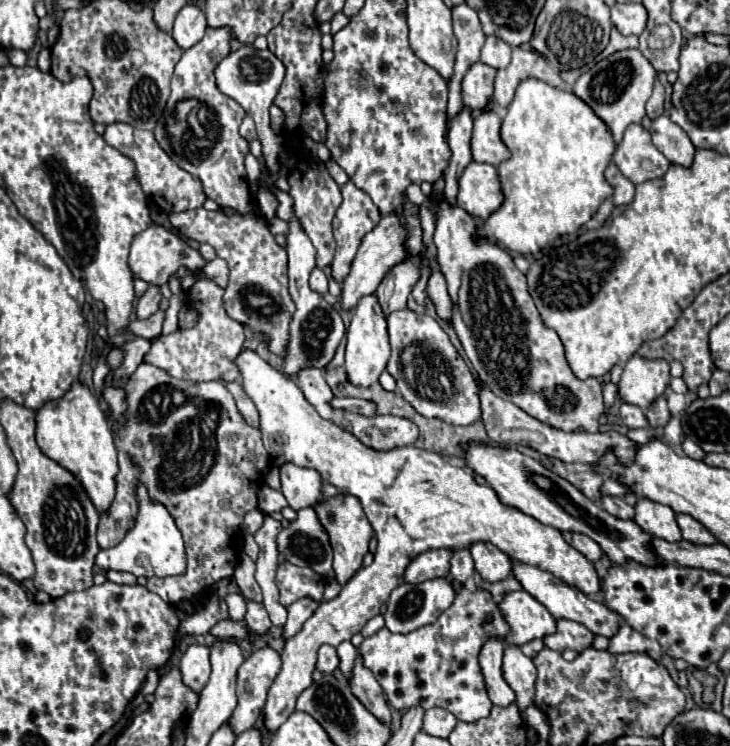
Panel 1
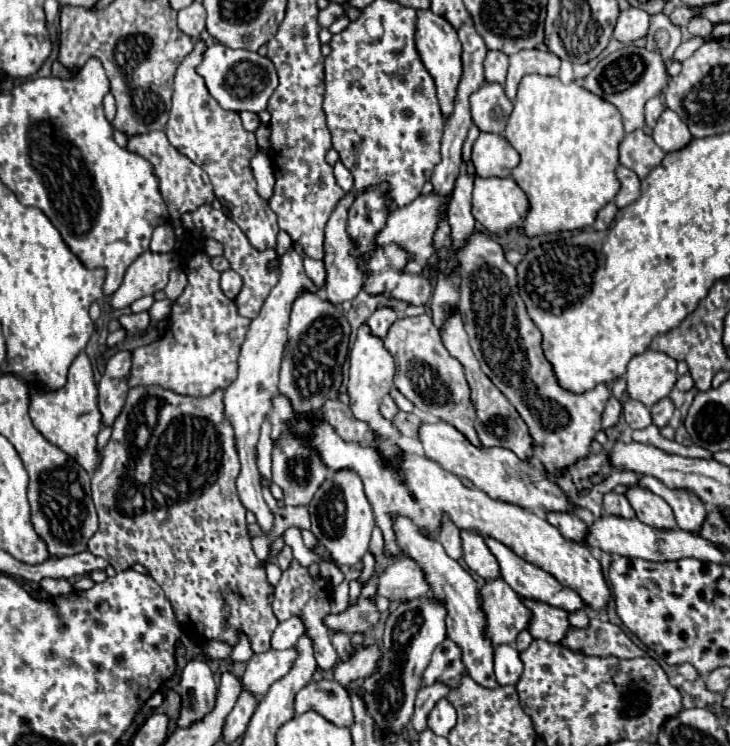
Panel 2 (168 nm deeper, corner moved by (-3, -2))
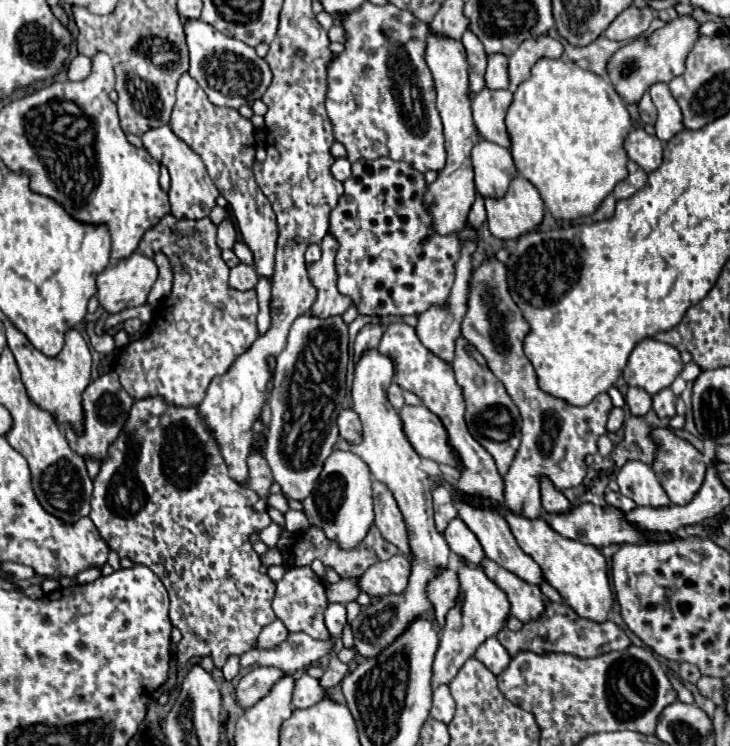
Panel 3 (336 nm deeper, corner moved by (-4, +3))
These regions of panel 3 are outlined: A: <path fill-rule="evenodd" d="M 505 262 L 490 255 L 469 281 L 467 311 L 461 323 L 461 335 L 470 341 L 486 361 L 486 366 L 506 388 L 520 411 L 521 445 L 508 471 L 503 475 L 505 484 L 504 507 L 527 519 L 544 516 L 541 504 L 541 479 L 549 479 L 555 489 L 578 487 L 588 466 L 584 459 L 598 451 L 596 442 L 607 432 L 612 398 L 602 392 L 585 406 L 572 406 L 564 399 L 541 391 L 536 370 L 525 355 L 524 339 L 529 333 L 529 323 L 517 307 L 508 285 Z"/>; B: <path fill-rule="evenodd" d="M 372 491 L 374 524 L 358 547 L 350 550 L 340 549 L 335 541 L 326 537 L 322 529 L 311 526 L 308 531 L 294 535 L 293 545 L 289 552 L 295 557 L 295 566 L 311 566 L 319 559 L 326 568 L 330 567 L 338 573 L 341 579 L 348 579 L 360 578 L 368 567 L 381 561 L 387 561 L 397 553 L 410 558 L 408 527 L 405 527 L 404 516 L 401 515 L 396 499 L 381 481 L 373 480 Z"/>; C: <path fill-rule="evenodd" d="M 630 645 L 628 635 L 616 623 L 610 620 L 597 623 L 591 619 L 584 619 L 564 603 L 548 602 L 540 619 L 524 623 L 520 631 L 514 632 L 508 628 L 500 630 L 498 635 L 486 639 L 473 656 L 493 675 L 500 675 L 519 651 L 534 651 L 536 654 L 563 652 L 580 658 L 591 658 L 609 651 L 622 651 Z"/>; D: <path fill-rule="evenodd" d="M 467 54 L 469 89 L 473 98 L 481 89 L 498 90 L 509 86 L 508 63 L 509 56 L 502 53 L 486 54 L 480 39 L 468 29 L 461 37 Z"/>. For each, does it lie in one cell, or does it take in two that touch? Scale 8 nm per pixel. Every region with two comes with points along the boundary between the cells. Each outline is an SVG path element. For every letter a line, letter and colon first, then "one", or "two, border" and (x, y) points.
A: one
B: two, border (373, 525), (386, 539), (399, 552)
C: two, border (495, 636), (504, 647), (512, 657)
D: two, border (489, 56), (486, 59), (484, 71), (485, 86)

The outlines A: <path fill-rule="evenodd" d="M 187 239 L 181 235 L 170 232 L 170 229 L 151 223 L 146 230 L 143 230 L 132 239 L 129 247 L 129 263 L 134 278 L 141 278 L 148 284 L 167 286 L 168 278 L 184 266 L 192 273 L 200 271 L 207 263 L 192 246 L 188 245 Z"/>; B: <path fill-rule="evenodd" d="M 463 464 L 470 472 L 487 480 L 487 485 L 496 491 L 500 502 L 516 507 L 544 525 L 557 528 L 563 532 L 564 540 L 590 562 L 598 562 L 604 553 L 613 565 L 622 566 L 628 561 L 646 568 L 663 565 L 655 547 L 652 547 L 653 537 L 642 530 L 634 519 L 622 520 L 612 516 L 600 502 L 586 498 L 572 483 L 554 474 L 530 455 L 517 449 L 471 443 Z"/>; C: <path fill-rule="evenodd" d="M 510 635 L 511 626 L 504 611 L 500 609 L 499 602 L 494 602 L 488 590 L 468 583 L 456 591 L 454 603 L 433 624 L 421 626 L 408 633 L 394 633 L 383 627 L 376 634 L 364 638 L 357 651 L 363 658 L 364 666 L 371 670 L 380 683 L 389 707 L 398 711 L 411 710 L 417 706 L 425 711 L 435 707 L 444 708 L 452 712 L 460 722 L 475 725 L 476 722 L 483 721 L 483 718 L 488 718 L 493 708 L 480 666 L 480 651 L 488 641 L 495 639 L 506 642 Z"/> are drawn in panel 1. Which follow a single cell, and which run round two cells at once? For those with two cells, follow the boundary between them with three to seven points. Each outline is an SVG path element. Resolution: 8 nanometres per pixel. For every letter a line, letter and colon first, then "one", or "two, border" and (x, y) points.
A: one
B: two, border (563, 533), (565, 531), (584, 533), (603, 552)
C: one

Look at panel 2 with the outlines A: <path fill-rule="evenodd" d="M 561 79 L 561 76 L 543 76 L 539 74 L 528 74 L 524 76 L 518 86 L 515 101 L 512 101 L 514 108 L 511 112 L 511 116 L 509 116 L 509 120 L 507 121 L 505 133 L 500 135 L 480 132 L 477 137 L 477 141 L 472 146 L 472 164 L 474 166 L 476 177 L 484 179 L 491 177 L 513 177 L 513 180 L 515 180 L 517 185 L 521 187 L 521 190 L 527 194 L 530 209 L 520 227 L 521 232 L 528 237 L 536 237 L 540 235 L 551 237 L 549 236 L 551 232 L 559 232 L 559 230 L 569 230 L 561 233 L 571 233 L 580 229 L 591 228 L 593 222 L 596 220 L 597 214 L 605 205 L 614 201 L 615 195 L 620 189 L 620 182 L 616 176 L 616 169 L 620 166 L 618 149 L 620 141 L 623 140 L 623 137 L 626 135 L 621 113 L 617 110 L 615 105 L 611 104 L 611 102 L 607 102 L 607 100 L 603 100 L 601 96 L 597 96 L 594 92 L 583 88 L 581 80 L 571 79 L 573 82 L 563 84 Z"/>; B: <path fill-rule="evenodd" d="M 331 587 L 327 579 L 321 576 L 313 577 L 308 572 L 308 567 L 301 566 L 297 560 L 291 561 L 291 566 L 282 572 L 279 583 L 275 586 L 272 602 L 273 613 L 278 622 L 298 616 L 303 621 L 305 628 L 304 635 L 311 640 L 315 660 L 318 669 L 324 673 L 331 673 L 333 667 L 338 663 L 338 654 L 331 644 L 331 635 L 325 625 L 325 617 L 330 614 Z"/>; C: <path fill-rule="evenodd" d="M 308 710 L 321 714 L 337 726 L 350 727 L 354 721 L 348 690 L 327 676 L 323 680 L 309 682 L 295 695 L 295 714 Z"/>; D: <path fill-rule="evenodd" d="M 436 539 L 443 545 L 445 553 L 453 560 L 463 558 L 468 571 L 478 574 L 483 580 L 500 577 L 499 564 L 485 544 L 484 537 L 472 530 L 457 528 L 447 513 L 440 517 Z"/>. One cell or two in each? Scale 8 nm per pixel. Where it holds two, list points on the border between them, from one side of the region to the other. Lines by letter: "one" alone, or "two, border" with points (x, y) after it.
A: two, border (502, 135), (519, 156), (518, 163), (510, 172), (511, 176)
B: one
C: one
D: two, border (460, 529), (459, 539), (462, 557)

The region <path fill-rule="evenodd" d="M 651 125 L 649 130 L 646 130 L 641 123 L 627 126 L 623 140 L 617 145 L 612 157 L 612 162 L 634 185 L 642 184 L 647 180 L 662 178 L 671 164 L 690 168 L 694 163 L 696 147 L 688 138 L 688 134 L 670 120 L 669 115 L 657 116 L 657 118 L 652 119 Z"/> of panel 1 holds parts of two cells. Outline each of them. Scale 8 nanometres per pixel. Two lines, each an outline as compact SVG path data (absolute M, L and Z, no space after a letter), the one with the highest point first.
M662 114L652 119L650 135L656 148L666 156L671 164L690 168L694 163L696 147L688 134L670 120L669 115Z
M641 123L626 127L623 140L617 145L612 162L634 185L662 178L671 166L671 162L652 142L650 131Z

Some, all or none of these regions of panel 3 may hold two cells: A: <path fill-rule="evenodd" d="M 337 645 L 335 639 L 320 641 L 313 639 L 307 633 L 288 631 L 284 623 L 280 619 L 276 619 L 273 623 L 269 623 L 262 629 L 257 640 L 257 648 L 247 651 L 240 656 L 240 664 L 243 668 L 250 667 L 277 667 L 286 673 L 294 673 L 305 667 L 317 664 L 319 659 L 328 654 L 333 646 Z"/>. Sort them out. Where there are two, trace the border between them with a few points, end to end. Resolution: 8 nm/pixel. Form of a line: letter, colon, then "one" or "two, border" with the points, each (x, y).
A: two, border (290, 631), (287, 637), (275, 646), (266, 649), (257, 648)

